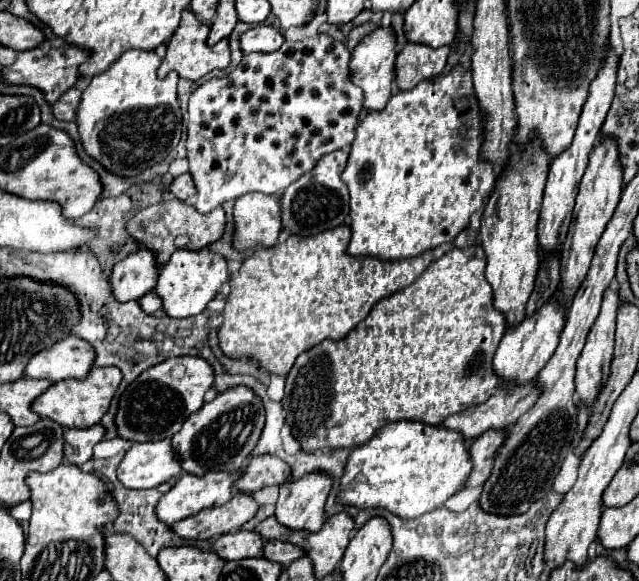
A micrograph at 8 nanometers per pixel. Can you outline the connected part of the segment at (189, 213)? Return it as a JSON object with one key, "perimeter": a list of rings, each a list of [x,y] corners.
{"perimeter":[[[169,199],[169,201],[163,201],[163,203],[151,205],[151,207],[139,211],[137,215],[133,215],[127,221],[127,233],[131,237],[135,237],[139,247],[145,247],[145,249],[155,253],[157,267],[161,267],[161,265],[165,265],[165,261],[169,261],[171,253],[175,251],[175,239],[179,235],[189,237],[189,243],[185,245],[185,249],[199,251],[199,249],[207,247],[209,243],[217,241],[223,235],[223,227],[225,227],[225,213],[223,213],[221,207],[213,209],[207,215],[199,215],[191,205],[185,205],[179,199]]]}

